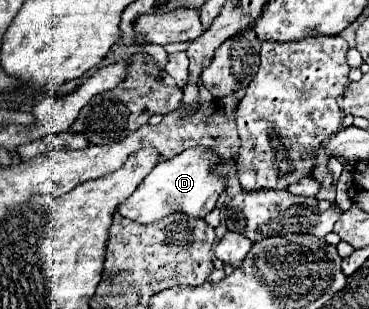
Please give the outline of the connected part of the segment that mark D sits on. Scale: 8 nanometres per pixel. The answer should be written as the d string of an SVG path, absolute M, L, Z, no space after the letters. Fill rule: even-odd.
M190 148L170 160L160 160L156 168L142 180L136 192L118 206L118 212L140 224L158 222L170 216L172 212L184 212L194 218L206 218L206 214L214 210L220 192L226 188L224 180L208 172L208 164L212 164L212 160L216 160L216 154L208 152L208 148Z

